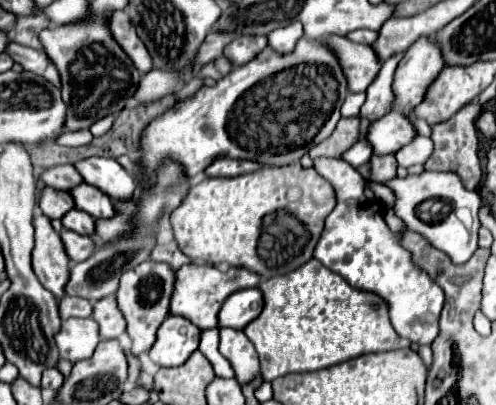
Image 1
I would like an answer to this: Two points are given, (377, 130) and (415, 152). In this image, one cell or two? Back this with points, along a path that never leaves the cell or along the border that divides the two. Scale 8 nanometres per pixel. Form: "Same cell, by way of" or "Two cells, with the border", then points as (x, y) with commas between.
Two cells, with the border (395, 154), (402, 147), (409, 145), (417, 136)

